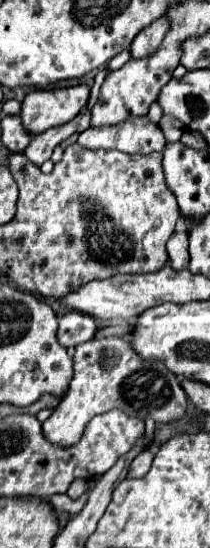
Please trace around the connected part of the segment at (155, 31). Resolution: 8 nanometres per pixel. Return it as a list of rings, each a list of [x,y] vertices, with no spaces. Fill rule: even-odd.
[[[161,17],[157,21],[153,21],[151,25],[147,25],[145,29],[141,29],[141,33],[133,39],[133,43],[129,47],[131,57],[141,59],[141,57],[147,57],[149,53],[157,51],[157,47],[163,41],[165,31],[167,31],[167,17]]]

